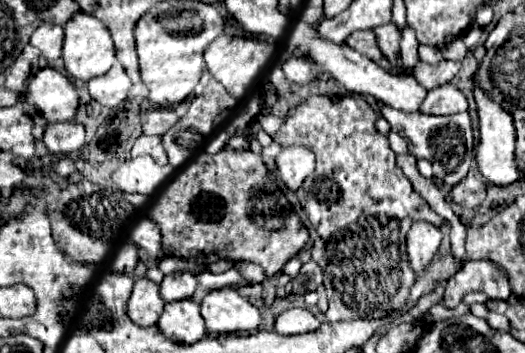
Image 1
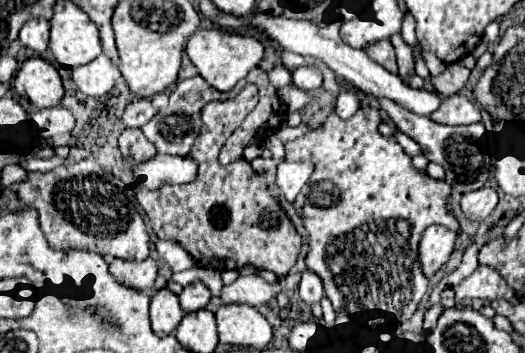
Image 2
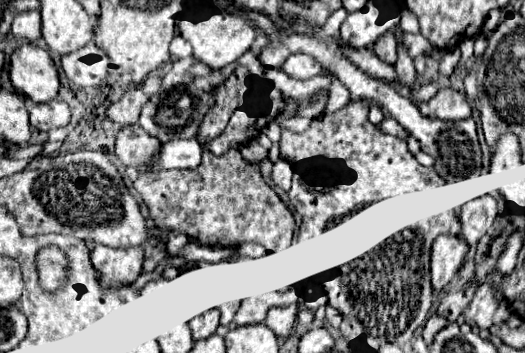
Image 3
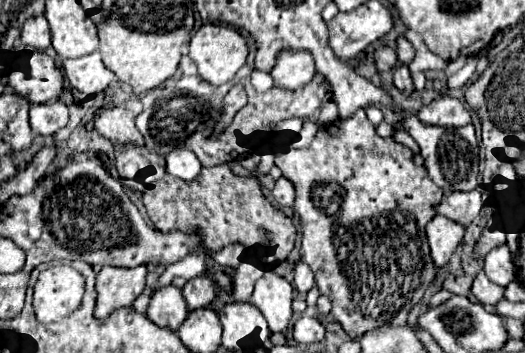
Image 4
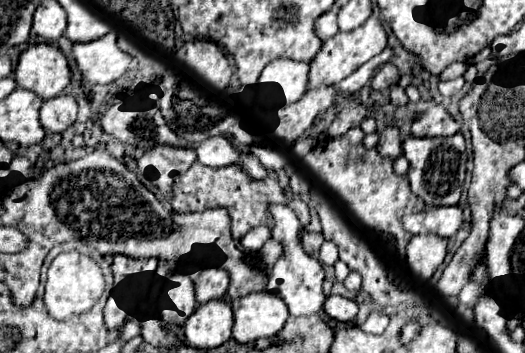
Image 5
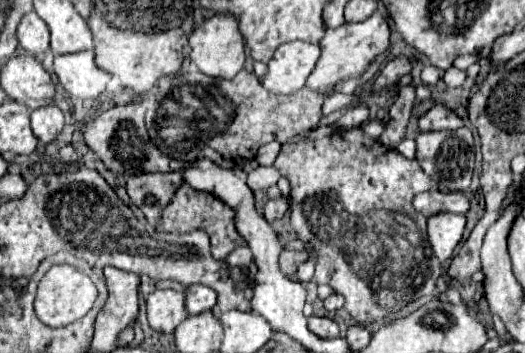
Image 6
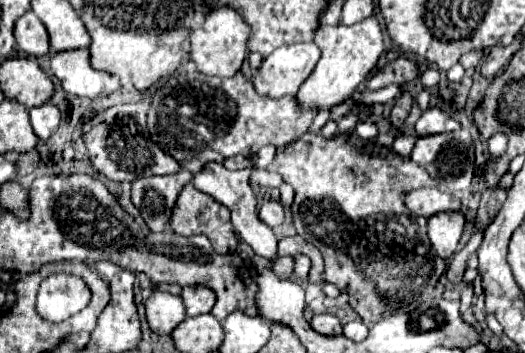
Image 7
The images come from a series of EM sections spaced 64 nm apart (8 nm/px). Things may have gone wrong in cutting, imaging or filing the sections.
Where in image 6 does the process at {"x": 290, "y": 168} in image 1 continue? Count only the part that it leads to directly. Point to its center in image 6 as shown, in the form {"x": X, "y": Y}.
{"x": 276, "y": 208}

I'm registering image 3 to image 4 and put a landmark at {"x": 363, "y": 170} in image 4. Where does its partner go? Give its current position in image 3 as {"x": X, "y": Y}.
{"x": 357, "y": 160}

